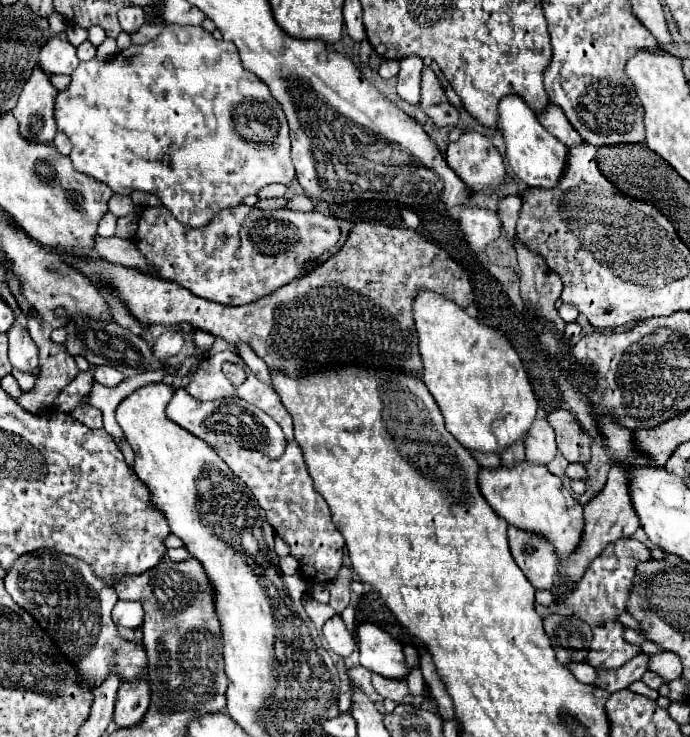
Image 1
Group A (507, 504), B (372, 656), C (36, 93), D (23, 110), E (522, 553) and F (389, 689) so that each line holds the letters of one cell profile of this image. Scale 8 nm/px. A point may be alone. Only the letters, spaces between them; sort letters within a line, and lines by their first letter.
A
B
C D
E
F

